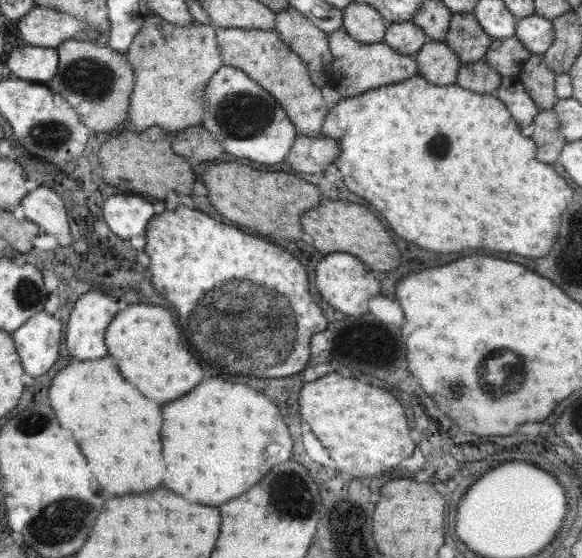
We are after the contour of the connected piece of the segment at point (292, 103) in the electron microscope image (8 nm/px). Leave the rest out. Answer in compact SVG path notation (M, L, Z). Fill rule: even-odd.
M214 26L217 49L223 66L235 67L243 71L249 79L267 91L280 105L294 130L300 136L318 138L321 135L323 118L329 111L323 101L320 88L310 78L302 59L283 43L274 30L247 28L220 28Z

